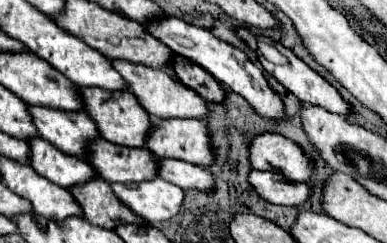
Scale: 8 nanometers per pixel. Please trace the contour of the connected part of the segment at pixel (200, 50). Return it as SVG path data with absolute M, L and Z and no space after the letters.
M164 17L164 19L156 21L156 23L148 23L146 29L152 35L156 35L156 39L166 43L176 55L182 55L182 57L194 61L196 65L204 67L216 81L224 83L224 87L240 93L260 117L264 117L268 121L276 121L276 123L286 119L282 97L268 85L268 81L264 77L264 71L258 65L254 65L246 57L244 51L240 51L234 45L228 45L228 43L216 39L210 31L200 29L196 25L190 25L190 23L184 23L182 19L176 19L176 17Z

